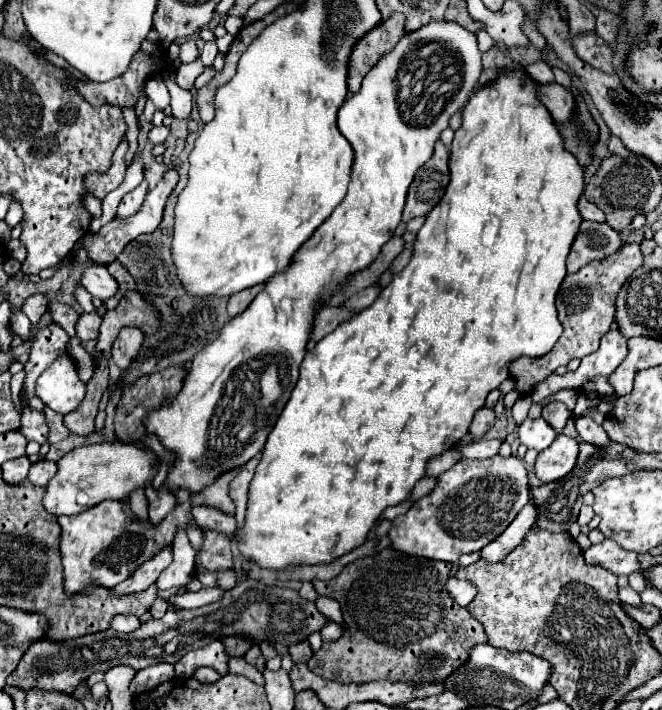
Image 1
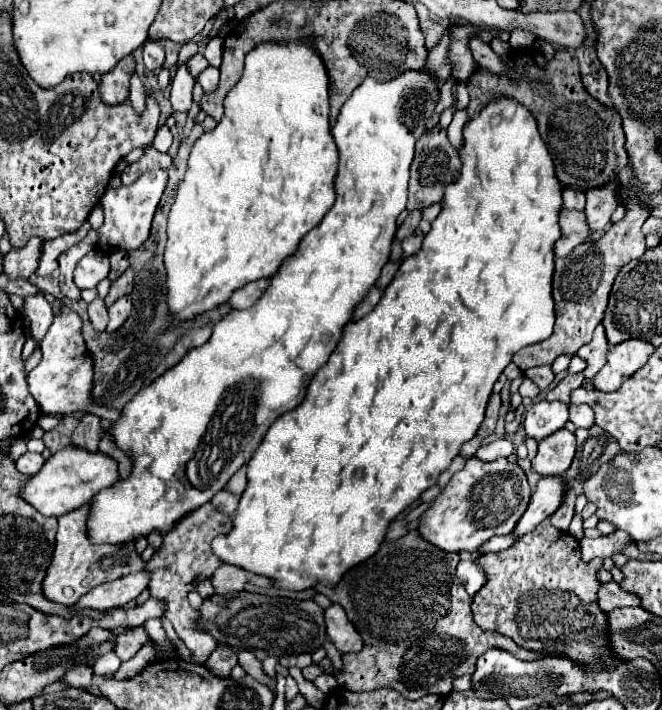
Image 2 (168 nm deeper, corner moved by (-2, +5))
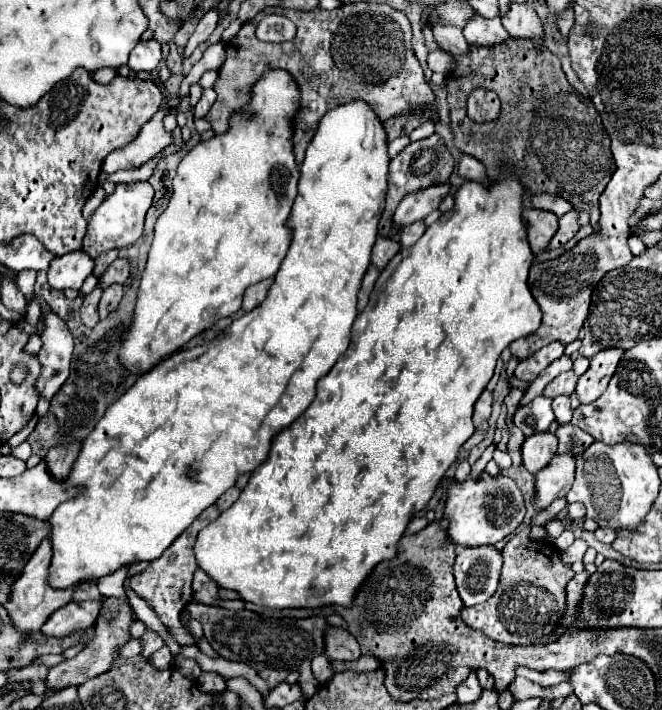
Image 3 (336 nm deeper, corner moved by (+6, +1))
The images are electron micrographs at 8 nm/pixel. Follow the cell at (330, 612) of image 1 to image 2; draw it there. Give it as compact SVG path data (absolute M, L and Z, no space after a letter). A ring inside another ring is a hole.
M332 603L326 609L326 627L328 627L328 637L340 649L340 653L356 653L362 649L362 639L354 629L354 625L348 621L342 607Z

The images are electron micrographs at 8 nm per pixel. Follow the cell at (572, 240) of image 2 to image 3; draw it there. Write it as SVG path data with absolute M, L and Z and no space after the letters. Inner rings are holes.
M524 207L522 215L524 215L522 221L526 221L530 249L534 255L540 255L548 247L554 231L558 229L558 217L552 215L550 211L540 211L534 207Z

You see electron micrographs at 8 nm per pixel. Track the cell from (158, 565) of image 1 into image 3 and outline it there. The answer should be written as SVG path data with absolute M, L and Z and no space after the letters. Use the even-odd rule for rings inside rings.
M82 601L82 603L68 603L56 609L48 621L42 625L40 633L46 637L68 637L78 629L92 627L94 619L98 617L100 601Z

